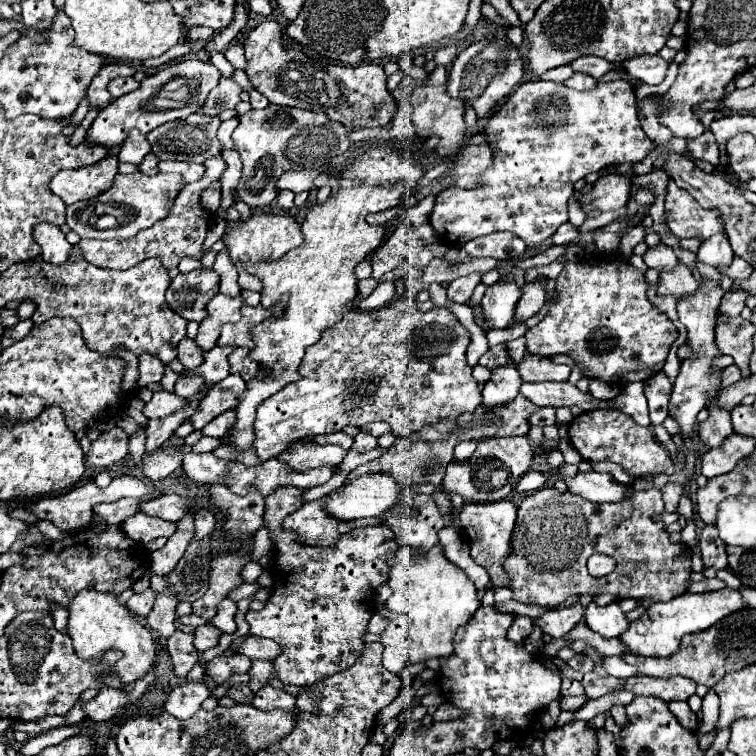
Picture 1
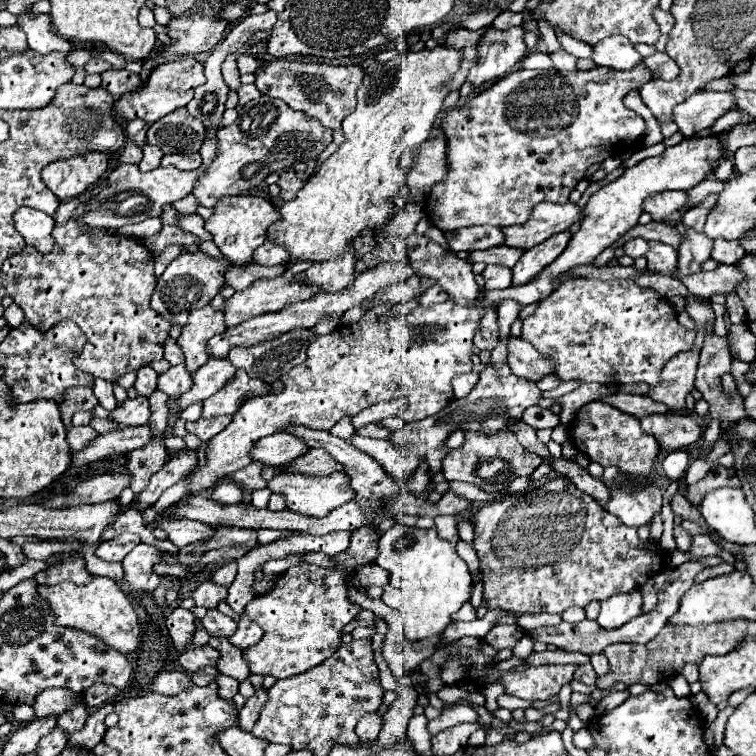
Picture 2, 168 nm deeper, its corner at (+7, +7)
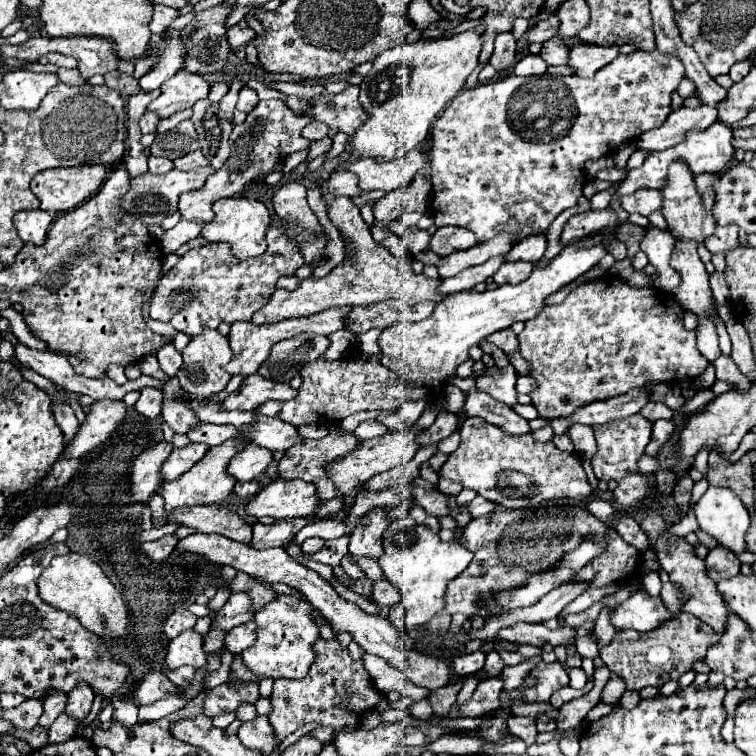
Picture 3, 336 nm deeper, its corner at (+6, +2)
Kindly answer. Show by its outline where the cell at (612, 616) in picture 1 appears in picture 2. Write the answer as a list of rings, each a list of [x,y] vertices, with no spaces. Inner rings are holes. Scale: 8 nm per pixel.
[[[638,589],[630,591],[630,593],[620,593],[614,595],[606,601],[600,603],[600,615],[598,615],[598,623],[604,625],[604,629],[616,629],[624,623],[628,623],[632,617],[642,615],[642,595]]]

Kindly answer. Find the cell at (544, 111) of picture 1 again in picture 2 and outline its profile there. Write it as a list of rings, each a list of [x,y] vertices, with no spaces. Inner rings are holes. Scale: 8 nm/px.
[[[644,63],[628,71],[604,67],[568,73],[560,73],[558,69],[518,69],[498,79],[488,89],[460,101],[466,105],[456,105],[454,109],[446,111],[440,123],[448,143],[448,167],[446,179],[436,183],[427,196],[426,213],[432,225],[440,231],[470,225],[508,227],[524,223],[534,205],[542,201],[566,203],[572,189],[584,179],[584,173],[592,163],[602,163],[616,153],[620,155],[642,139],[646,121],[624,105],[624,97],[632,89],[640,89],[652,79],[654,73]]]

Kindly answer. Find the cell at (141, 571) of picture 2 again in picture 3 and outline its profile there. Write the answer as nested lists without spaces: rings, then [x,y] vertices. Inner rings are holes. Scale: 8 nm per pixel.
[[[169,534],[169,536],[163,536],[163,538],[155,540],[155,542],[145,542],[145,544],[141,544],[141,552],[143,552],[151,562],[161,564],[165,558],[169,558],[169,554],[173,552],[175,544],[177,544],[177,538]]]

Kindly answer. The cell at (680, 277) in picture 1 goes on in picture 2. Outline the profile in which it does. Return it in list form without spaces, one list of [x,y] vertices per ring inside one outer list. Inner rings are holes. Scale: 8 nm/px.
[[[650,241],[650,249],[648,249],[646,259],[648,259],[648,269],[670,275],[676,269],[678,253],[670,245],[664,245],[660,241]]]

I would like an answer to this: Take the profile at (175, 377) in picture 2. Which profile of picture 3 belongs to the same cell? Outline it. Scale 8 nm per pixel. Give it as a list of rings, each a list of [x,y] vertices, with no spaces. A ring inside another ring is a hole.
[[[169,378],[163,386],[163,404],[161,404],[161,418],[167,422],[177,434],[187,434],[191,424],[197,424],[197,416],[189,406],[189,394],[185,394],[177,382],[177,378]]]

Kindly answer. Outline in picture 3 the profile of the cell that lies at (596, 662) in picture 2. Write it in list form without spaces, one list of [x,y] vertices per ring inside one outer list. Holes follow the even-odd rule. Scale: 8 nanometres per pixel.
[[[587,622],[587,624],[583,624],[583,626],[579,626],[581,630],[579,630],[579,654],[583,656],[583,658],[597,658],[599,656],[599,648],[591,642],[591,638],[587,638],[585,634],[587,634],[587,630],[591,630],[595,624],[593,622]]]

